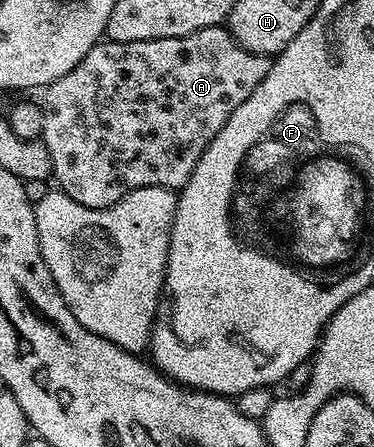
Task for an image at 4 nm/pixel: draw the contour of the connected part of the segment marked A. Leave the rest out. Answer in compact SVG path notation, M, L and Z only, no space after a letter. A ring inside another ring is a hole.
M224 25L170 39L100 40L86 51L74 71L66 71L62 79L50 82L43 90L40 137L50 151L52 177L60 184L59 192L82 203L82 207L105 209L142 187L183 189L226 119L266 79L269 64L265 54L246 51Z

